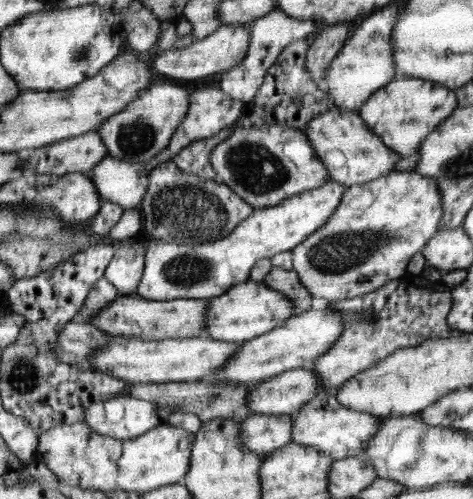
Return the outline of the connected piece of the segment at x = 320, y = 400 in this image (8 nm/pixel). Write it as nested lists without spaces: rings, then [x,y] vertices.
[[[319,395],[307,402],[303,409],[293,415],[295,431],[294,441],[305,447],[320,450],[333,460],[342,460],[349,456],[362,456],[365,443],[371,439],[380,428],[380,418],[365,412],[356,412],[344,408],[335,397]]]

